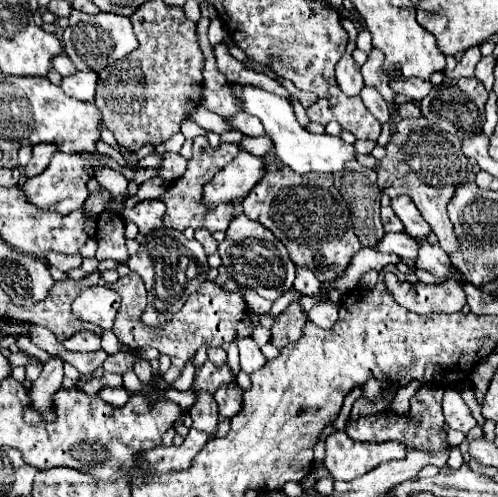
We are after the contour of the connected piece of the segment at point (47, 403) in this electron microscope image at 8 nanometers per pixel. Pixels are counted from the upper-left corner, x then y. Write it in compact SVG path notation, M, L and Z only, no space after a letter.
M52 358L44 364L42 374L38 376L36 382L32 382L28 394L30 394L30 406L32 410L40 412L40 416L46 422L54 422L56 420L56 412L54 412L54 402L52 402L52 394L56 394L58 390L62 390L62 380L64 380L64 370L62 370L62 360L60 358Z

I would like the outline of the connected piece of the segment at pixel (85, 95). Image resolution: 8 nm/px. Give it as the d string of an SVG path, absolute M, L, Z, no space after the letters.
M88 70L88 72L76 72L72 76L66 76L62 80L62 90L76 98L76 100L84 100L84 102L92 102L94 100L94 92L96 92L96 80L98 74Z

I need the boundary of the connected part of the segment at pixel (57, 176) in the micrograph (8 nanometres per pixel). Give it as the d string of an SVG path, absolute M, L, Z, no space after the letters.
M58 152L42 174L32 176L22 184L22 190L26 192L28 202L40 210L52 210L62 216L74 212L74 210L80 210L84 200L88 198L86 182L94 174L94 168L102 166L102 162L98 162L96 156L98 154L88 156L88 154L62 154L62 152Z

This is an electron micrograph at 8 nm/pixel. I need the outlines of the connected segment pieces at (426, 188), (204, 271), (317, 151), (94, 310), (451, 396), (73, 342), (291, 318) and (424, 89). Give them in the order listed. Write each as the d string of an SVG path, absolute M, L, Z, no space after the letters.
M418 116L398 122L396 132L386 146L386 152L386 158L380 162L382 172L378 172L380 190L390 198L396 198L400 194L410 196L416 208L422 212L424 220L432 226L432 232L438 236L442 250L446 254L454 252L458 248L458 240L452 230L452 222L448 220L446 204L452 198L452 192L462 182L466 182L468 174L468 160L462 154L460 138L436 128L436 124L432 124L424 116Z
M158 228L156 232L144 236L138 252L130 256L128 266L130 270L138 272L138 276L146 284L148 306L142 314L142 320L152 328L166 324L184 306L188 296L208 280L210 270L202 244L196 240L188 240L182 232L176 232L172 228Z
M236 86L236 94L242 100L242 106L248 114L258 116L264 124L266 134L274 142L276 156L290 166L296 174L308 174L308 172L342 172L346 162L356 160L356 148L354 144L346 144L340 136L330 136L330 134L312 134L304 130L292 110L292 104L276 94L264 92L254 86Z
M96 286L96 288L86 288L76 300L74 300L74 312L80 320L92 322L104 330L112 330L116 312L120 306L120 296L106 288L106 286Z
M446 388L444 390L442 412L444 412L446 424L452 430L460 430L460 432L468 434L476 426L476 420L472 418L468 406L464 404L464 400L460 398L460 392L456 388Z
M82 330L82 332L74 334L72 338L64 340L62 346L66 350L72 350L72 352L94 352L94 350L100 348L100 336L94 334L94 332Z
M300 304L288 306L282 314L276 316L276 322L272 326L272 344L276 348L284 348L290 342L296 342L302 334L302 326L306 324L306 314L302 312Z
M402 78L402 80L394 80L392 88L396 94L404 94L408 100L422 100L424 96L430 94L432 90L432 82L430 80L420 80L420 78Z

